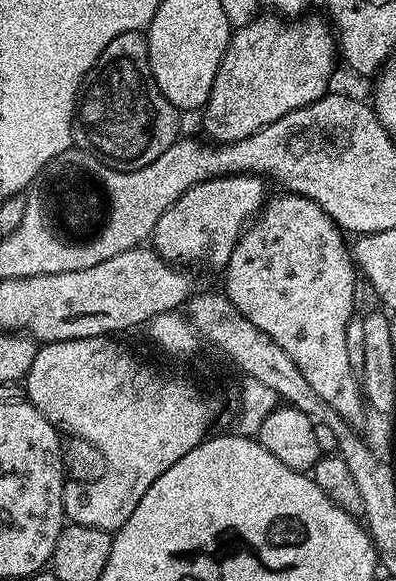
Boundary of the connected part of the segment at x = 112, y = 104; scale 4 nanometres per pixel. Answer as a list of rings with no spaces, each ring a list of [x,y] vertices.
[[[122,32],[117,38],[113,38],[109,42],[109,46],[103,48],[103,53],[97,58],[97,62],[89,70],[89,74],[83,79],[83,87],[81,95],[78,97],[75,105],[75,122],[73,125],[73,144],[76,149],[85,151],[91,156],[95,156],[107,164],[110,168],[116,168],[122,172],[129,170],[137,170],[141,166],[149,166],[149,162],[153,162],[153,158],[161,158],[161,154],[165,150],[169,150],[169,146],[173,146],[175,140],[180,139],[179,132],[179,116],[180,113],[167,101],[165,94],[161,94],[161,90],[157,86],[157,82],[151,73],[149,66],[149,54],[147,53],[147,37],[143,32]]]

